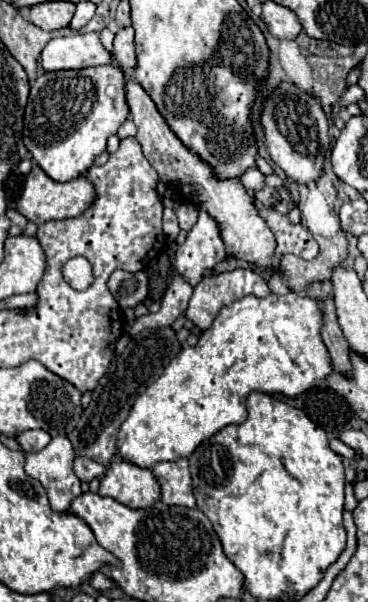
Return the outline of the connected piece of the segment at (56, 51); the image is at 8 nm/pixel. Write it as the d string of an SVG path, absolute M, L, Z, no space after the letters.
M98 33L58 35L48 41L40 55L44 71L86 69L110 63L110 53L102 47Z

